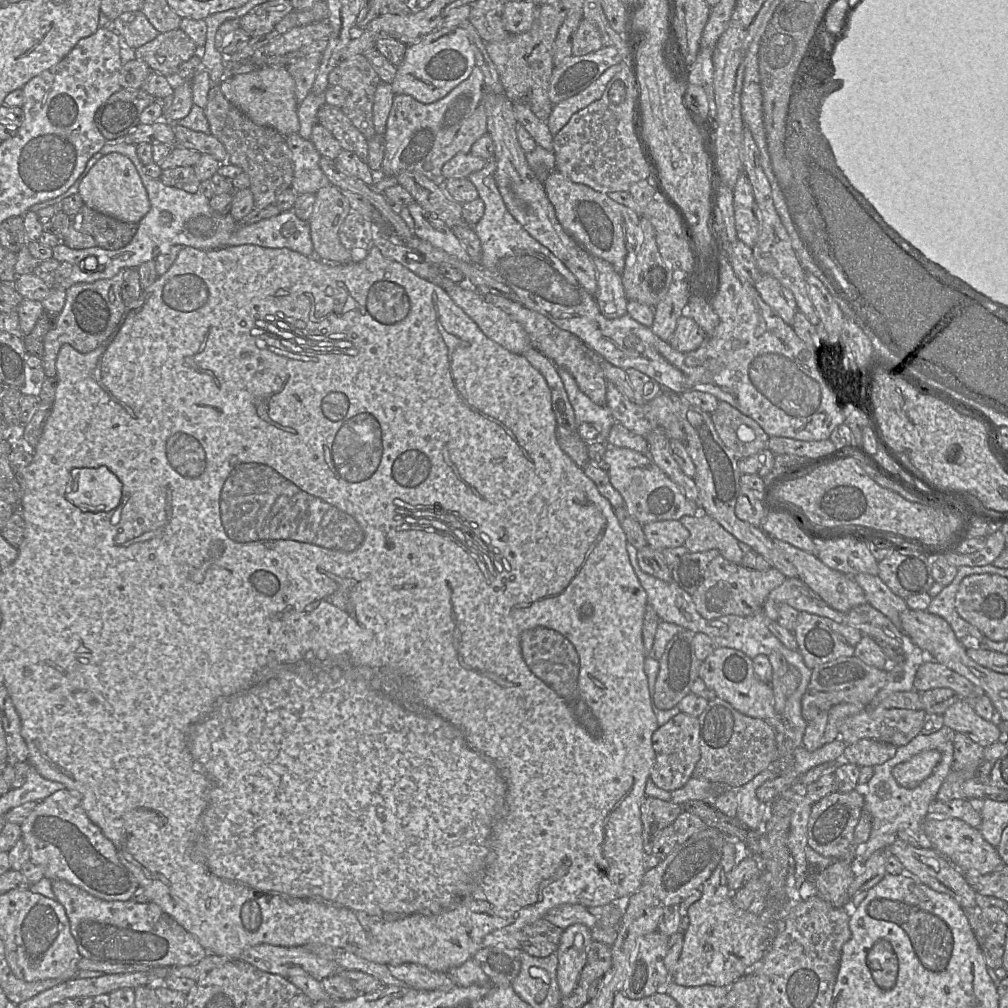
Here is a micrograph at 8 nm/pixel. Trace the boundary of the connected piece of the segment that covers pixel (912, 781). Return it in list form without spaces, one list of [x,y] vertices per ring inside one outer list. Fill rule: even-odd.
[[[938,750],[923,751],[896,765],[892,775],[900,786],[912,789],[932,774],[940,760],[941,753]]]

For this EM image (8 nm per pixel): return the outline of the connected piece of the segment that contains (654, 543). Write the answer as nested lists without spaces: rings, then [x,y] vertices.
[[[664,520],[642,526],[648,545],[656,550],[684,546],[689,531],[679,520]]]

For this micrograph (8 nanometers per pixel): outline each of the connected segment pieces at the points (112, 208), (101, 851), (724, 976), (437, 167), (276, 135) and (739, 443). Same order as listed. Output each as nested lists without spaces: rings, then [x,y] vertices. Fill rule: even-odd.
[[[112,152],[100,158],[82,179],[79,191],[84,204],[117,220],[139,223],[149,212],[150,201],[141,178],[131,160]]]
[[[67,788],[60,789],[43,801],[38,802],[36,808],[20,827],[21,838],[30,850],[30,861],[39,866],[44,877],[51,881],[66,881],[97,898],[107,901],[130,900],[139,886],[133,873],[121,862],[112,841],[90,820],[81,805],[79,796]]]
[[[726,837],[722,857],[709,879],[702,886],[702,896],[688,911],[690,924],[684,933],[684,943],[679,962],[673,975],[673,982],[686,987],[702,985],[730,986],[760,961],[769,949],[776,934],[780,931],[782,921],[771,920],[762,915],[755,915],[738,908],[733,902],[732,892],[728,887],[729,875],[740,863],[740,855],[736,852],[736,840]]]
[[[475,66],[466,80],[436,102],[424,104],[410,95],[395,95],[384,134],[385,155],[379,175],[396,176],[401,171],[415,171],[443,187],[444,164],[459,153],[471,152],[472,145],[487,133],[484,90],[483,73]]]
[[[219,85],[209,90],[204,113],[210,134],[222,143],[228,153],[228,163],[240,167],[248,175],[254,208],[264,209],[276,205],[278,196],[291,188],[294,177],[294,164],[287,138],[273,128],[255,124],[225,98]]]
[[[719,400],[716,410],[710,415],[720,439],[738,460],[767,447],[770,436],[755,420],[744,415],[729,403]]]

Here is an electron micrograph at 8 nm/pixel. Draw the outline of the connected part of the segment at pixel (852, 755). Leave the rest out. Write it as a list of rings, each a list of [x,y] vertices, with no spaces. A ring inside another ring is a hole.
[[[865,738],[847,745],[842,760],[860,767],[874,767],[893,758],[896,751],[897,747],[892,744]]]

